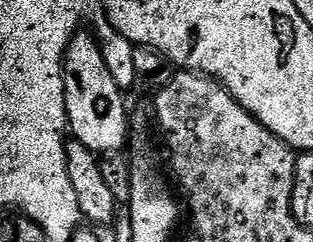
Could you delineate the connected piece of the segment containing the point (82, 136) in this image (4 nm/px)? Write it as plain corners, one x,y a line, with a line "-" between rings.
81,30
72,37
64,55
64,85
66,86
66,114
71,135
83,146
97,154
119,153
128,140
130,120
128,124
128,108
124,105
125,93
120,83
110,74
110,66
106,66
106,58
100,49
100,42
91,31

